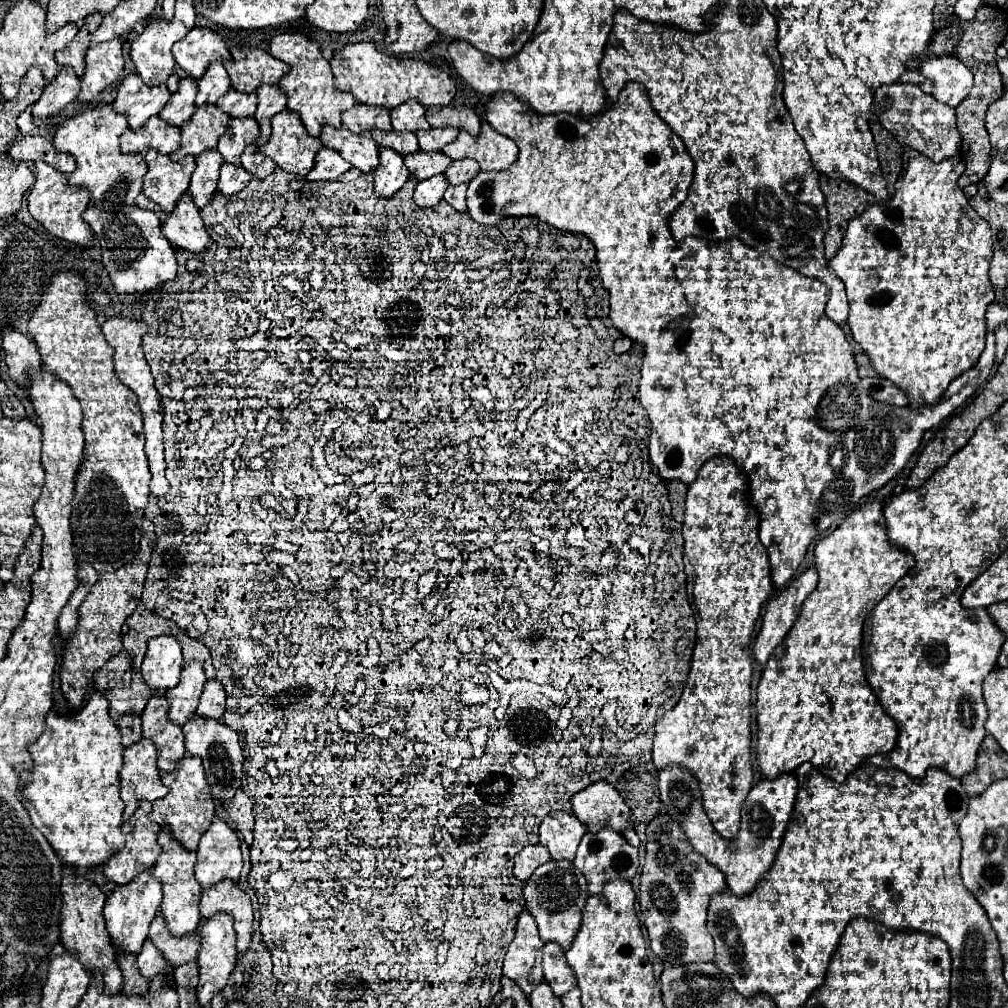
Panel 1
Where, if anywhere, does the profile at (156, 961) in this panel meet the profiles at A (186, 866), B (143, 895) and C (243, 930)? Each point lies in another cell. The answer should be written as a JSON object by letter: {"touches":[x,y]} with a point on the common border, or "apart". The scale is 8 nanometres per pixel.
{"A":"apart","B":{"touches":[141,945]},"C":"apart"}

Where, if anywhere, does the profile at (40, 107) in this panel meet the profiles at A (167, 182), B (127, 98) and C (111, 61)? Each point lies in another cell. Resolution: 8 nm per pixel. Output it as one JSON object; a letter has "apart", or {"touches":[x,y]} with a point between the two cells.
{"A":"apart","B":"apart","C":{"touches":[79,88]}}

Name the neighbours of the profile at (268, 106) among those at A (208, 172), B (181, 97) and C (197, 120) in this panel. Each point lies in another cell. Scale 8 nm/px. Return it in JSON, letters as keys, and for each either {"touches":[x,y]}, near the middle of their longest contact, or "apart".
{"A":"apart","B":"apart","C":"apart"}

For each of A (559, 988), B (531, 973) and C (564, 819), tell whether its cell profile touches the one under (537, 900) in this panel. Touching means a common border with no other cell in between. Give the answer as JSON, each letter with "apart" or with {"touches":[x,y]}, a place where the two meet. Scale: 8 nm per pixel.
{"A":{"touches":[557,943]},"B":{"touches":[535,923]},"C":{"touches":[560,860]}}

